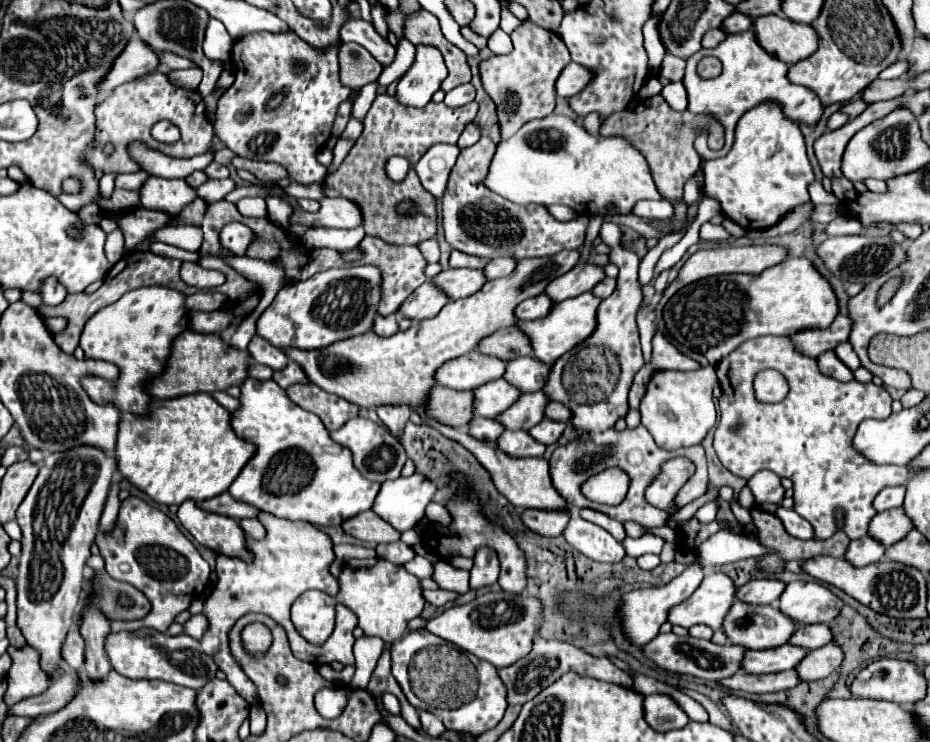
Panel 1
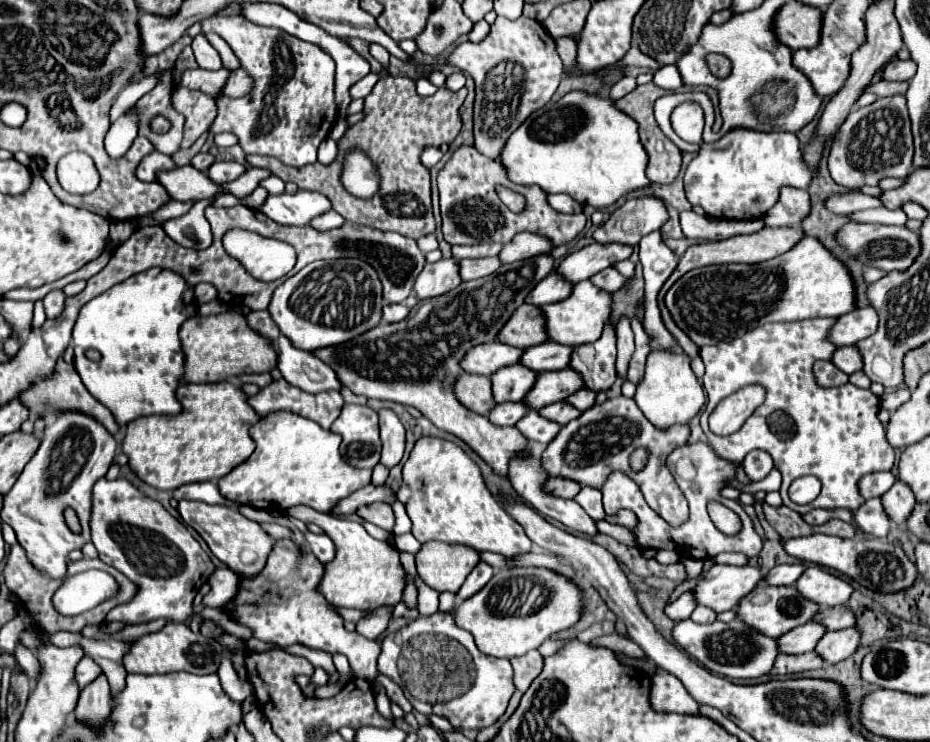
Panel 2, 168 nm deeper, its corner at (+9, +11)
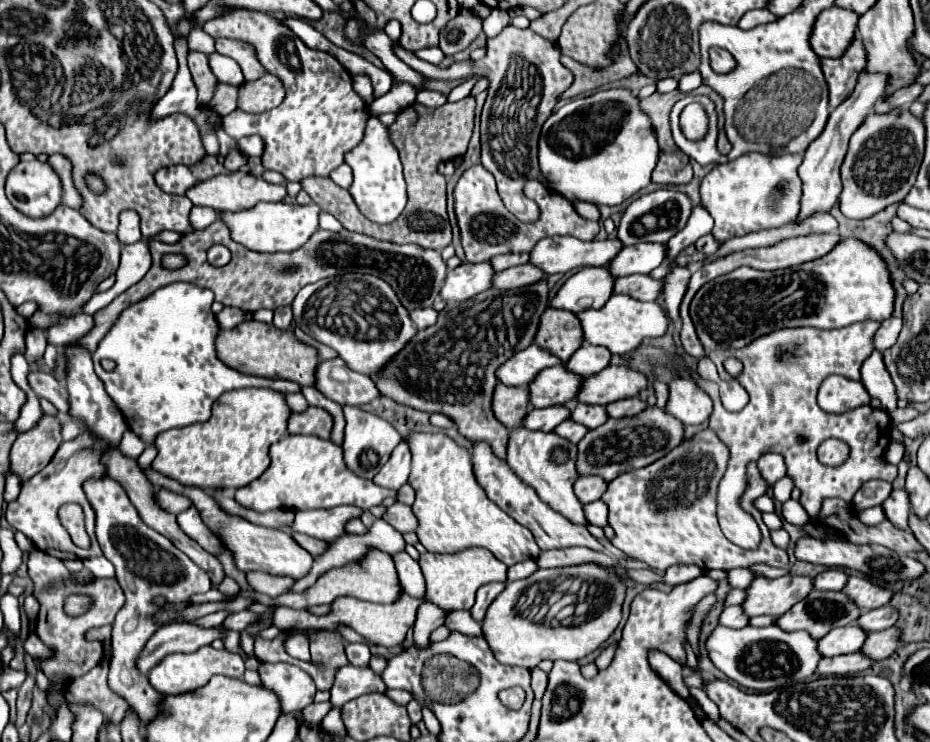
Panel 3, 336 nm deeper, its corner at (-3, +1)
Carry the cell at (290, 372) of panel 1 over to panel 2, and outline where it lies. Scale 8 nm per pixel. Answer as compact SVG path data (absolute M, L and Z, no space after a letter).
M284 336L278 340L278 370L284 380L304 392L340 390L340 382L330 366L312 356L310 352L294 348Z

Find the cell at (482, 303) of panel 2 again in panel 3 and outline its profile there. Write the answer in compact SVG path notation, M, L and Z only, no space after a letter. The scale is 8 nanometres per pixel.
M546 280L524 286L520 290L496 290L490 288L482 294L476 294L474 298L468 298L464 302L448 302L446 308L440 312L440 318L434 326L420 330L416 338L388 364L388 368L374 378L378 390L406 406L412 406L416 410L424 412L442 412L450 416L460 434L464 434L468 440L484 440L492 446L494 454L500 458L506 458L506 444L508 444L508 428L500 424L492 412L492 394L498 384L496 370L512 358L512 354L528 348L534 338L540 324L540 316L548 306L548 286Z

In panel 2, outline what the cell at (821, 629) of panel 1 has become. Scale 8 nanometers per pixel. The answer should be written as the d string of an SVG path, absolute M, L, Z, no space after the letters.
M846 606L820 608L820 612L816 612L816 616L812 620L820 620L820 624L824 624L828 630L842 630L856 622L854 614Z

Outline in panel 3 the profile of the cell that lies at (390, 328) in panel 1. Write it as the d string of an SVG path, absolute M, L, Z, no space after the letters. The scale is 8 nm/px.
M420 308L420 310L410 312L410 318L412 318L412 322L414 322L420 330L424 330L424 328L428 328L428 326L436 324L438 312L436 312L434 308Z

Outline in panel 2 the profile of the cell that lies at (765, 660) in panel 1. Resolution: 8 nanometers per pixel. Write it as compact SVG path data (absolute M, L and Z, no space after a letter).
M808 622L802 624L798 628L794 628L792 632L786 632L786 636L776 638L776 642L780 644L780 654L806 654L812 652L816 642L824 636L826 628L816 624L816 622Z

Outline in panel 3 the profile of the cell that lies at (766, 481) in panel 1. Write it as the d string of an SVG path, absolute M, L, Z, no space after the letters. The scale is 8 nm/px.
M768 452L758 460L758 470L766 482L774 484L776 480L780 480L786 474L786 464L784 464L784 458L780 454Z

